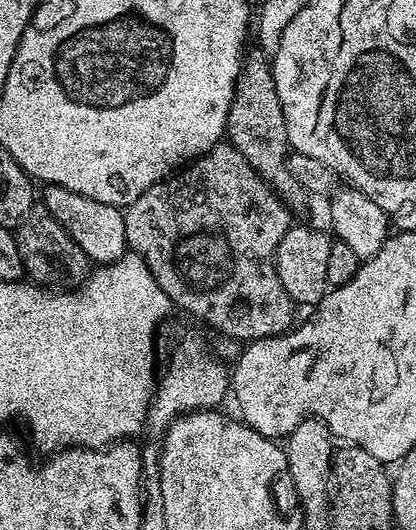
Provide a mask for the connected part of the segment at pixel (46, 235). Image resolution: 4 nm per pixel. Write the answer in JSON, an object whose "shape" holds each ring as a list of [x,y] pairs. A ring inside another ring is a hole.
{"shape":[[[44,209],[31,210],[16,231],[22,270],[35,284],[51,289],[79,287],[90,275],[92,264],[84,249],[72,241],[72,237]],[[31,275],[31,276],[30,276]]]}

